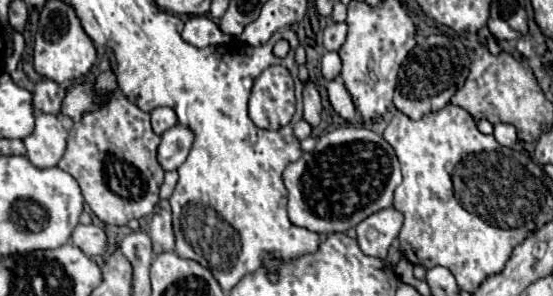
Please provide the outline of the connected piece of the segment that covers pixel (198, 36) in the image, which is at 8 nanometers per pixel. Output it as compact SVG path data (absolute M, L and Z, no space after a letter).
M191 16L185 22L181 36L183 36L185 42L199 46L199 48L219 46L219 44L225 44L225 42L231 40L219 30L219 26L209 16Z

